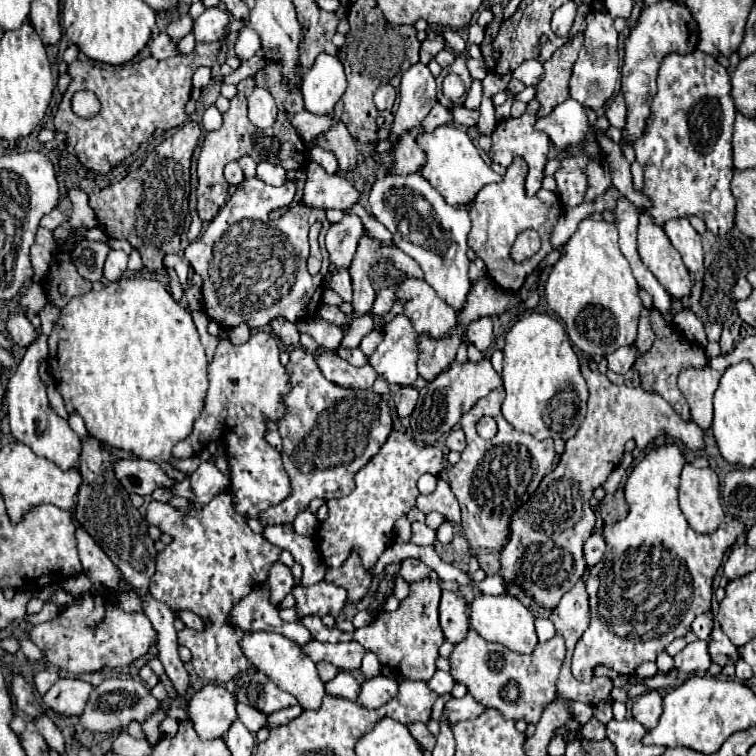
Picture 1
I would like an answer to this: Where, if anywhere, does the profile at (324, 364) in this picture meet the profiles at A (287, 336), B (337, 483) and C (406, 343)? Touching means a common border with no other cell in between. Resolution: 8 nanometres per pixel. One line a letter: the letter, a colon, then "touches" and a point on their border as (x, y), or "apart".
A: apart
B: touches (333, 382)
C: touches (373, 369)

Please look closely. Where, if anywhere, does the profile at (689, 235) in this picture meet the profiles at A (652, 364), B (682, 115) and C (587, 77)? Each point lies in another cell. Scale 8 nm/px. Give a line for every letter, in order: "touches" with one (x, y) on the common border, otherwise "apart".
A: apart
B: touches (674, 218)
C: apart

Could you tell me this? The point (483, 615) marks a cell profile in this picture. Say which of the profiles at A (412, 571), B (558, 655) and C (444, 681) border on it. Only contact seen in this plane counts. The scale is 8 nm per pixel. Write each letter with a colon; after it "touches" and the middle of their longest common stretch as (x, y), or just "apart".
A: apart
B: touches (502, 644)
C: apart

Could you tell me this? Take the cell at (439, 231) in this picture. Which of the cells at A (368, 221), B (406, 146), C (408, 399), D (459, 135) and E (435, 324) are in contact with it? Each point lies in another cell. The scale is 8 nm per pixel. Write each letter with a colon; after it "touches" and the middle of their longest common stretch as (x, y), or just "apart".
A: touches (386, 228)
B: touches (408, 173)
C: apart
D: touches (440, 192)
E: touches (440, 297)

